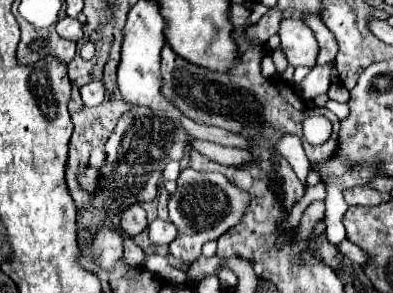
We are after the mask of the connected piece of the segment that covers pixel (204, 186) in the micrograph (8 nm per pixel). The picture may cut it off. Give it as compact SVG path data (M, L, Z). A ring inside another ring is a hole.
M184 168L178 176L178 188L170 196L170 204L168 204L170 220L178 228L178 236L170 244L172 256L182 260L182 264L196 260L202 254L202 246L208 240L216 240L226 230L242 222L242 216L246 214L250 200L252 198L248 192L236 188L220 172L198 172L192 168Z

